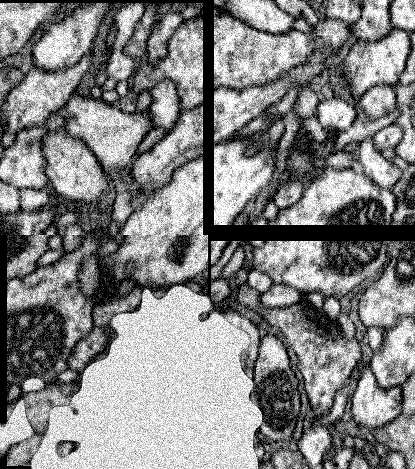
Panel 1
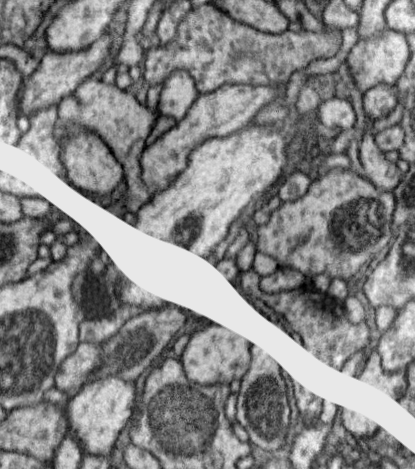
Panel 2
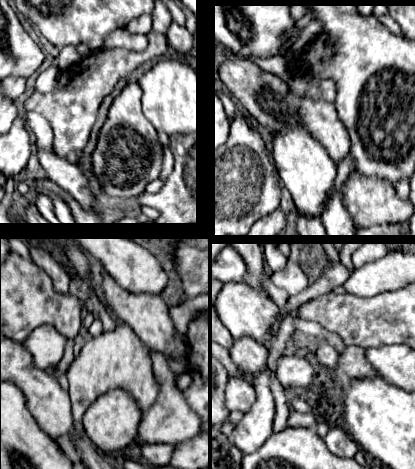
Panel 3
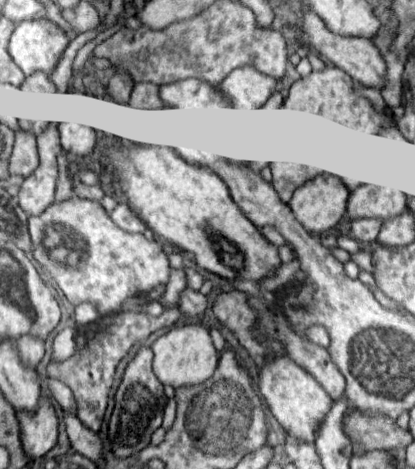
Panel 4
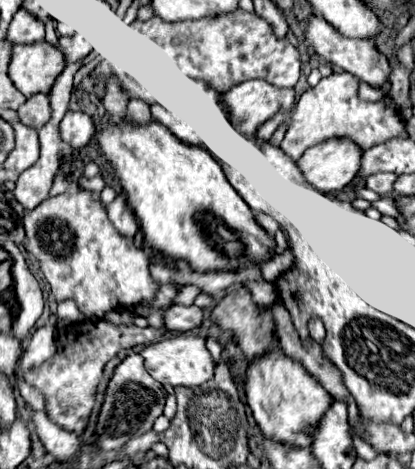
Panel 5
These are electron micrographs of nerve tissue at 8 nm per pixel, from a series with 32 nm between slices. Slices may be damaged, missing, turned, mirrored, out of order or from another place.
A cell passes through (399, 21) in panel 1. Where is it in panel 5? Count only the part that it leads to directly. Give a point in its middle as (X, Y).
(24, 29)

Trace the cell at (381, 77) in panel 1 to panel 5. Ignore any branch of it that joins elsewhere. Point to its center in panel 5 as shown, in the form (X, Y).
(34, 67)

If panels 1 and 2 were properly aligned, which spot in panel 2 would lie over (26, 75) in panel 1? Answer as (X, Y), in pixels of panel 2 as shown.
(39, 61)

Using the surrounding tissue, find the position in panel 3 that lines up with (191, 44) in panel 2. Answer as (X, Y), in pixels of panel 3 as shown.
(37, 296)

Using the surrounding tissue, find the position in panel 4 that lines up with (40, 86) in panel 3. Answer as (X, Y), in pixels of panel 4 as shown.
(61, 347)

